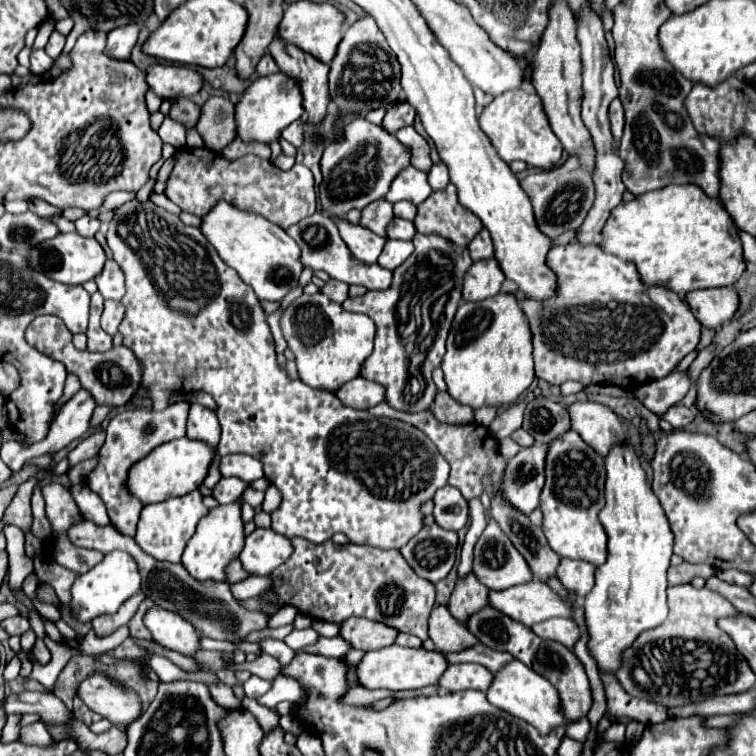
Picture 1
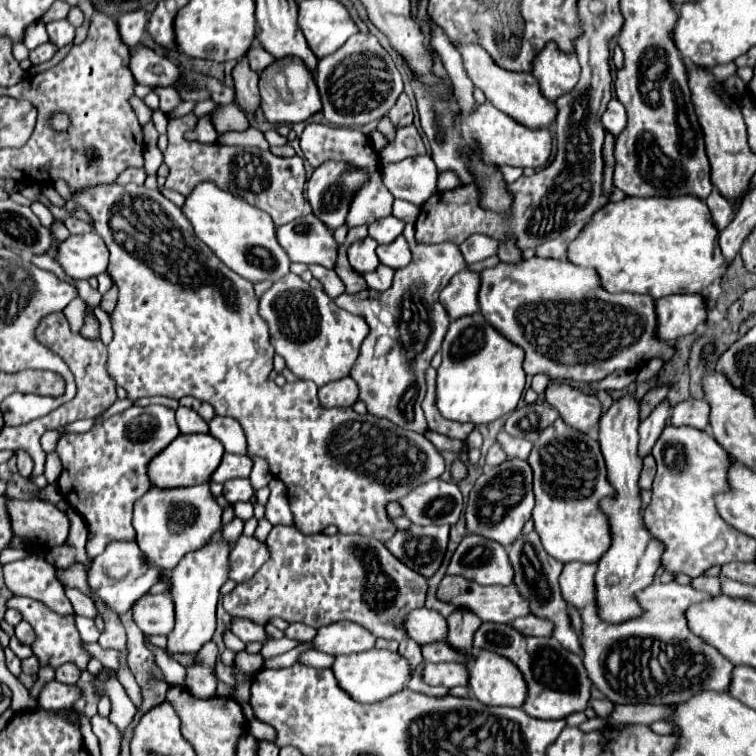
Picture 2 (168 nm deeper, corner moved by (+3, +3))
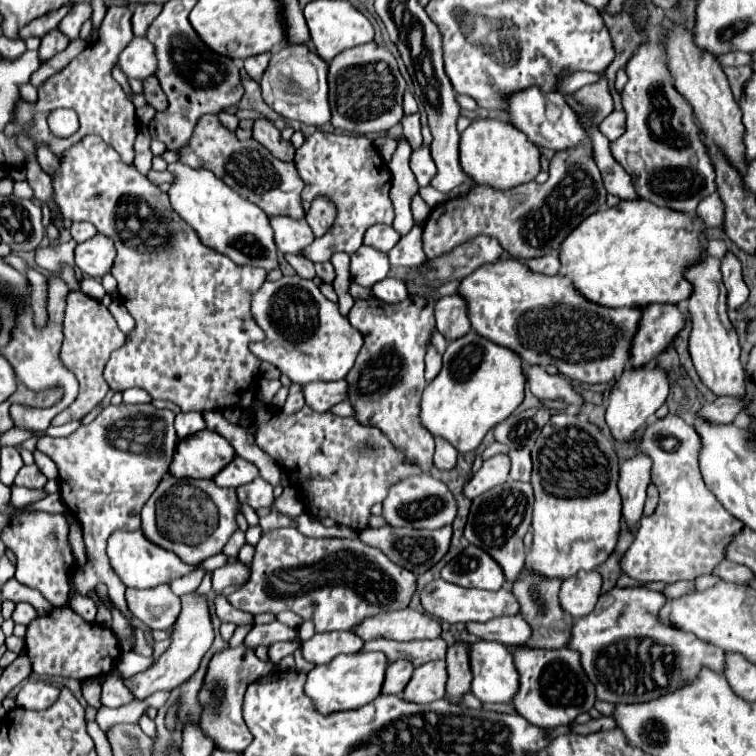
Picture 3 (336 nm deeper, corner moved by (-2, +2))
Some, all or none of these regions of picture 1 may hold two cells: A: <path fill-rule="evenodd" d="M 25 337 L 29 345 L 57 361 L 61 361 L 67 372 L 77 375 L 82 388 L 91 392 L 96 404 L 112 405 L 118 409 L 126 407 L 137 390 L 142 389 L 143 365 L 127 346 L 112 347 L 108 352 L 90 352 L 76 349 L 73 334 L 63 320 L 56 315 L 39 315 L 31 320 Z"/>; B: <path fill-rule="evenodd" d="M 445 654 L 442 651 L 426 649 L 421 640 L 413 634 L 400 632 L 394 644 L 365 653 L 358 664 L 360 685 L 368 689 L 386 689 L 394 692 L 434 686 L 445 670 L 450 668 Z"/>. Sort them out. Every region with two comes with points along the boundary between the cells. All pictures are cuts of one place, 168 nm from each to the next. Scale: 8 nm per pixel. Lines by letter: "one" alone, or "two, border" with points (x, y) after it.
A: one
B: two, border (394, 644), (413, 647), (421, 646)

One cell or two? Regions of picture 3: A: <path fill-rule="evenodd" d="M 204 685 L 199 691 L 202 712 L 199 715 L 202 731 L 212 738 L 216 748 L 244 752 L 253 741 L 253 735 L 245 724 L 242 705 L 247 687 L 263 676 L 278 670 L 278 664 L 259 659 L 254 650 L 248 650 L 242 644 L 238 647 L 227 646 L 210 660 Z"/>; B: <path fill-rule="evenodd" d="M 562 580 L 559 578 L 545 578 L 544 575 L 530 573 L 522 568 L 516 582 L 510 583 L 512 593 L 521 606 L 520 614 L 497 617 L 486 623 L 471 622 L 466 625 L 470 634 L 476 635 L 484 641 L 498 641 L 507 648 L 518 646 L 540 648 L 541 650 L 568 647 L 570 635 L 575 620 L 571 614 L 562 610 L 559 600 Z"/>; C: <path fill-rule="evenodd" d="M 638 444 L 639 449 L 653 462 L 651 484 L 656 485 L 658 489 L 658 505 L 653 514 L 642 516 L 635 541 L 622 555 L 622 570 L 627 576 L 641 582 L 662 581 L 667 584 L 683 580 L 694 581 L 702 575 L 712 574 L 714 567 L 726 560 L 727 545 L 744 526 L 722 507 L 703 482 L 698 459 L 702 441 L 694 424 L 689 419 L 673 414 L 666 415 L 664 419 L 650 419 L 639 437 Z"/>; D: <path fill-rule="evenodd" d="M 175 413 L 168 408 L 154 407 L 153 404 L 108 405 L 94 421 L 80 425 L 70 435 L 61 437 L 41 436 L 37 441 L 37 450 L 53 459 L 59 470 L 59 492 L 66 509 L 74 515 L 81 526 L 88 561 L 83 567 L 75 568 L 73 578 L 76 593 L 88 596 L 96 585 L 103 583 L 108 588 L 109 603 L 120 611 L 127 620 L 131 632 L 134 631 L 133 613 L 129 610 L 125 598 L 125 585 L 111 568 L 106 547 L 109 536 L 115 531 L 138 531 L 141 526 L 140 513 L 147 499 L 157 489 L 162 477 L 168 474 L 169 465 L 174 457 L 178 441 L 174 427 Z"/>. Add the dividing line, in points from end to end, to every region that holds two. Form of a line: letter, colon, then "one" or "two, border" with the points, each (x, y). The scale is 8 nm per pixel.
A: one
B: two, border (521, 614), (521, 617), (532, 631), (524, 643), (525, 645)
C: one
D: one

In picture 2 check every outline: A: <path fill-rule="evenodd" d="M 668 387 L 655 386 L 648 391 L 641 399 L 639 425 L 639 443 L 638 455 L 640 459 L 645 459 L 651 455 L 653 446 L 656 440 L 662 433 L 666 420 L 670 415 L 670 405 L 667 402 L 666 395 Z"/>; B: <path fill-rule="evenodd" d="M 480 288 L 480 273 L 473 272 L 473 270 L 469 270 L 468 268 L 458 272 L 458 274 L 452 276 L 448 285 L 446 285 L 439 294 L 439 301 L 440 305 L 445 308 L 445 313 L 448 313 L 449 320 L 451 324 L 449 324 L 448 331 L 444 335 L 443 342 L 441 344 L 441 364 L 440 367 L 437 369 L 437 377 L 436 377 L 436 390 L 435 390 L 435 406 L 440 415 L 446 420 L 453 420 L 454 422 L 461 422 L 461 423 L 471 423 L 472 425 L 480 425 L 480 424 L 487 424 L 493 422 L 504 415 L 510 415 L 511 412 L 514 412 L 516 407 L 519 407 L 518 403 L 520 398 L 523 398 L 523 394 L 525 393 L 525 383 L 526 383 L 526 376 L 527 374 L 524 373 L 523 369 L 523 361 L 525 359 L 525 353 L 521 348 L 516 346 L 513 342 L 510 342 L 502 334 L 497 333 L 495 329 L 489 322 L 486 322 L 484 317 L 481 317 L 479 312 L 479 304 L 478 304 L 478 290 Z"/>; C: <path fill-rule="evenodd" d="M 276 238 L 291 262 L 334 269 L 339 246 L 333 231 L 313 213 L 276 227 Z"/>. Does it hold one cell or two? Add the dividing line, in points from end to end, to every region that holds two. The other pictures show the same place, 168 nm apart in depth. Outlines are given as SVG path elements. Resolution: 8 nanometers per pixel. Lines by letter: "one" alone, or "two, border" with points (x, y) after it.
A: two, border (665, 399), (648, 417), (641, 421)
B: two, border (478, 312), (464, 316), (451, 321)
C: one

